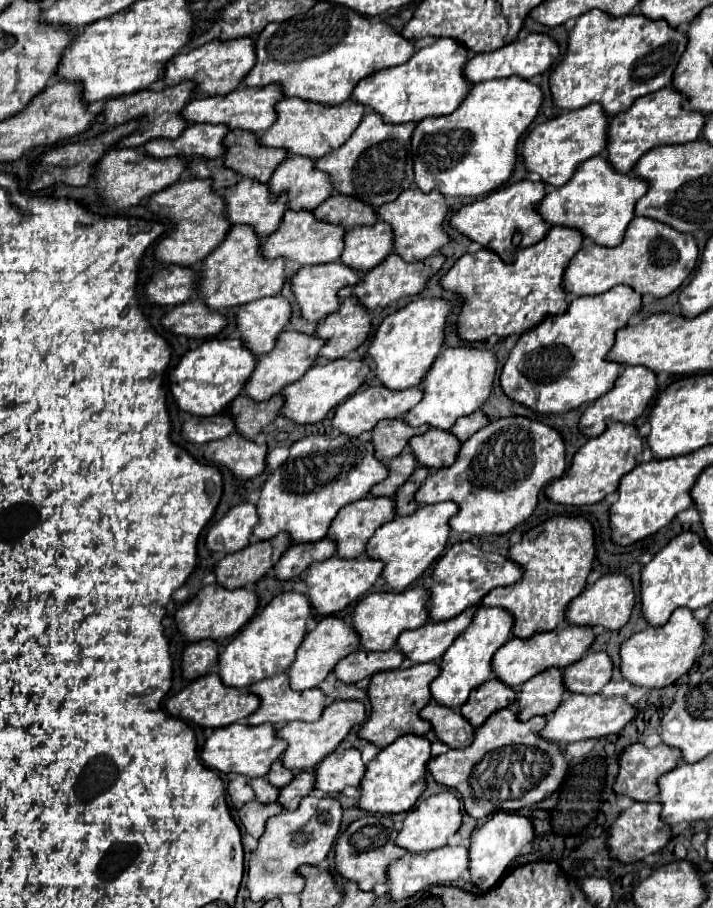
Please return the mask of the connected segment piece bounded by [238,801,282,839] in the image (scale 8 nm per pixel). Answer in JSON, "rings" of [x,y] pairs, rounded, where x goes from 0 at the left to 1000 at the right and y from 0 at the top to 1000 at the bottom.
{"rings":[[[342,884],[337,891],[334,891],[334,900],[337,900],[337,906],[342,909],[345,917],[351,917],[356,924],[362,924],[370,915],[370,909],[379,900],[390,898],[396,893],[393,884],[379,884],[379,887],[367,887],[367,884]]]}

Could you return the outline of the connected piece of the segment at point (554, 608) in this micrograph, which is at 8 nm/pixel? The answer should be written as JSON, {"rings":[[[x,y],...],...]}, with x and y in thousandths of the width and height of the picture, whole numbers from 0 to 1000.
{"rings":[[[774,569],[771,574],[763,574],[760,578],[743,583],[741,587],[732,589],[729,598],[715,600],[712,605],[712,616],[721,618],[724,622],[732,624],[732,638],[715,646],[701,646],[701,649],[690,649],[679,660],[676,666],[679,669],[704,669],[710,671],[718,680],[721,680],[721,702],[746,702],[752,697],[763,697],[763,695],[774,695],[783,688],[791,686],[791,673],[794,666],[813,655],[813,651],[819,651],[822,646],[822,635],[830,627],[830,618],[833,618],[833,585],[830,578],[819,572],[819,569]]]}

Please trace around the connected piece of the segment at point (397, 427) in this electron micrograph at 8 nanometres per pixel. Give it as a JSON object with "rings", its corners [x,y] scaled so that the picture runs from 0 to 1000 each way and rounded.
{"rings":[[[564,461],[533,464],[522,472],[522,490],[525,490],[527,503],[533,508],[544,508],[544,506],[561,501],[561,497],[569,494],[572,486],[586,477],[589,477],[586,472],[578,472],[578,470],[567,468]]]}

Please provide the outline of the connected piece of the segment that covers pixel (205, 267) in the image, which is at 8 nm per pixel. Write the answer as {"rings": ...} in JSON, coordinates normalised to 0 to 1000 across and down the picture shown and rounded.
{"rings":[[[325,248],[320,261],[281,290],[278,296],[278,323],[283,331],[306,343],[317,338],[334,338],[376,325],[390,325],[398,314],[398,285],[367,285],[365,261],[353,250]]]}

